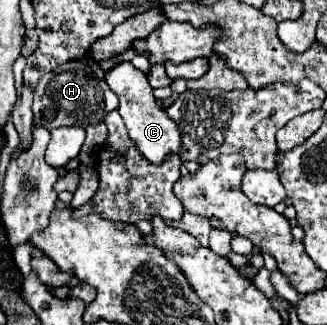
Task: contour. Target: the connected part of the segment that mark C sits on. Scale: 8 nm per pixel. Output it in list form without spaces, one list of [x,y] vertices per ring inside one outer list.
[[[121,62],[111,72],[107,72],[105,80],[111,86],[111,90],[119,96],[119,108],[117,110],[119,110],[125,126],[127,126],[129,138],[133,140],[137,150],[147,158],[149,164],[157,166],[169,154],[179,154],[181,152],[179,130],[177,130],[175,122],[167,116],[167,112],[161,110],[161,106],[157,106],[155,96],[153,96],[153,88],[149,86],[147,76],[141,70],[137,70],[131,62]]]

